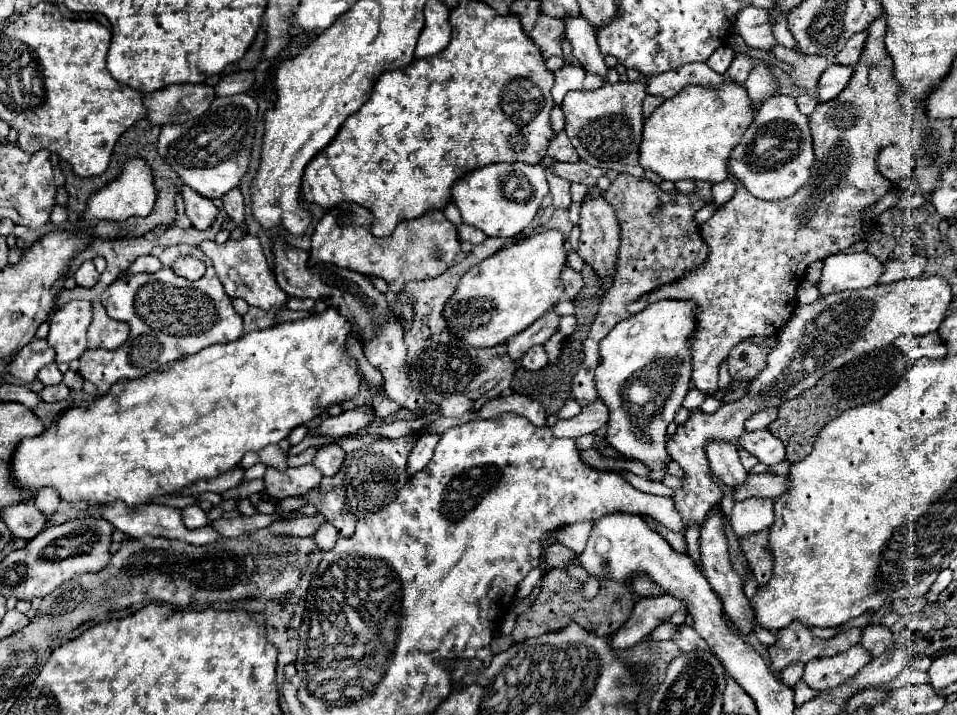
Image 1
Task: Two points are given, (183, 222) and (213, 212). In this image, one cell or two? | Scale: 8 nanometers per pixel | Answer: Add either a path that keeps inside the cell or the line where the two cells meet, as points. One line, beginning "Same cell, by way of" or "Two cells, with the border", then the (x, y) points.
Two cells, with the border (180, 189), (185, 201), (185, 214), (187, 214), (187, 216), (190, 218), (193, 227)

